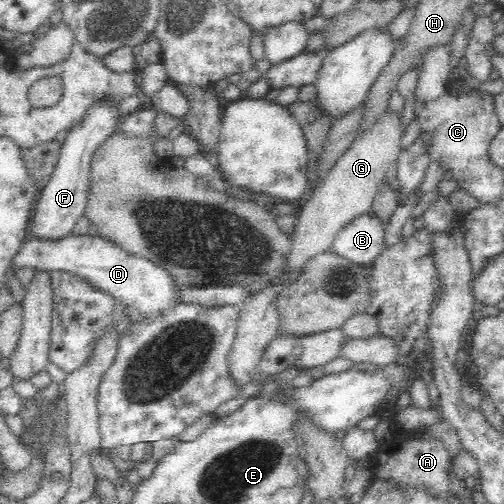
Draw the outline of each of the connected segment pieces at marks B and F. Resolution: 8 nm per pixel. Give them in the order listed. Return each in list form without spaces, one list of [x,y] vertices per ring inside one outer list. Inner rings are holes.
[[[375,214],[353,218],[338,231],[331,249],[354,265],[371,264],[384,252],[386,222]]]
[[[98,101],[88,108],[84,118],[70,128],[61,144],[59,159],[50,180],[42,188],[36,208],[30,218],[29,234],[37,238],[64,238],[71,234],[76,221],[85,212],[89,186],[91,184],[91,164],[97,149],[113,136],[121,119],[117,116],[117,104]]]

